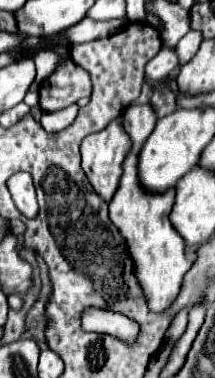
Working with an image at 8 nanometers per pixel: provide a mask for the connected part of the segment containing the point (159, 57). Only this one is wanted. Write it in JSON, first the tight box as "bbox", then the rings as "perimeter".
{"bbox":[146,46,180,80],"perimeter":[[[164,46],[146,66],[146,76],[152,78],[152,80],[158,80],[158,78],[164,78],[168,74],[172,74],[180,64],[180,58],[176,54],[174,48],[168,48]]]}

